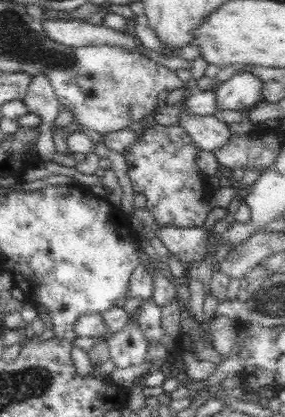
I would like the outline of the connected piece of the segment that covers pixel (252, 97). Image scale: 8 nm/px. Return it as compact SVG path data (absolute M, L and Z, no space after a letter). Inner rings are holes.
M239 70L217 88L217 108L220 110L238 110L253 108L260 99L264 83L251 71Z

